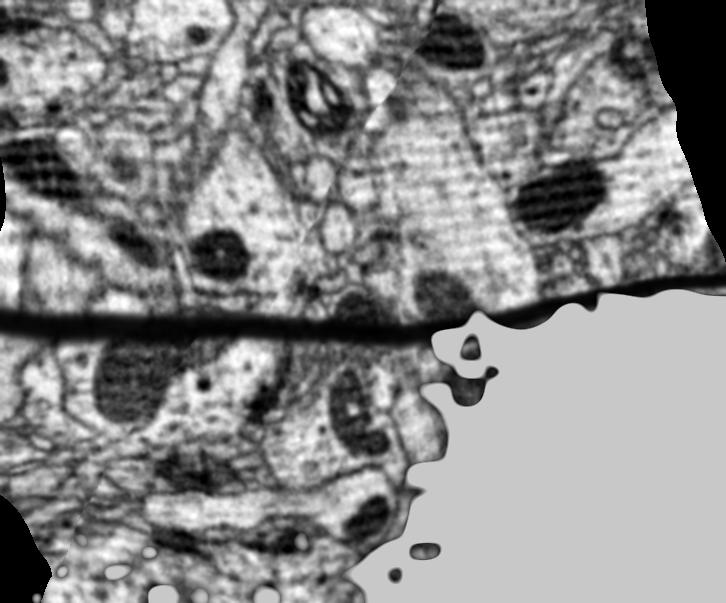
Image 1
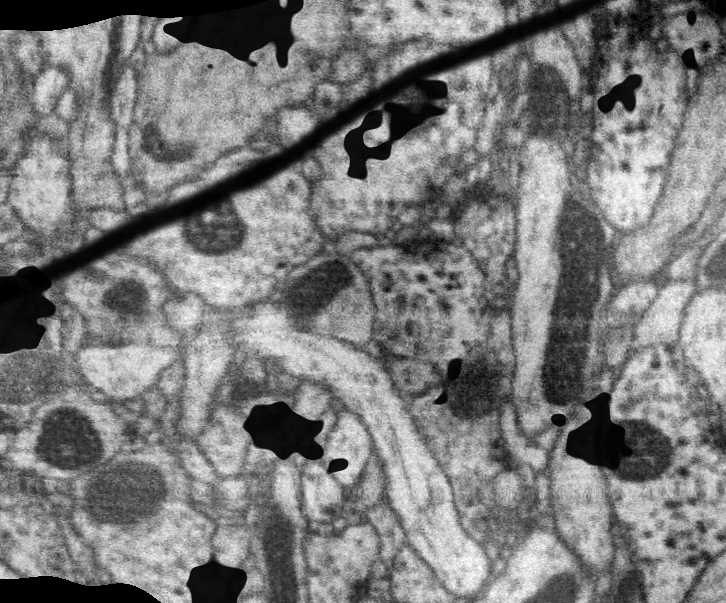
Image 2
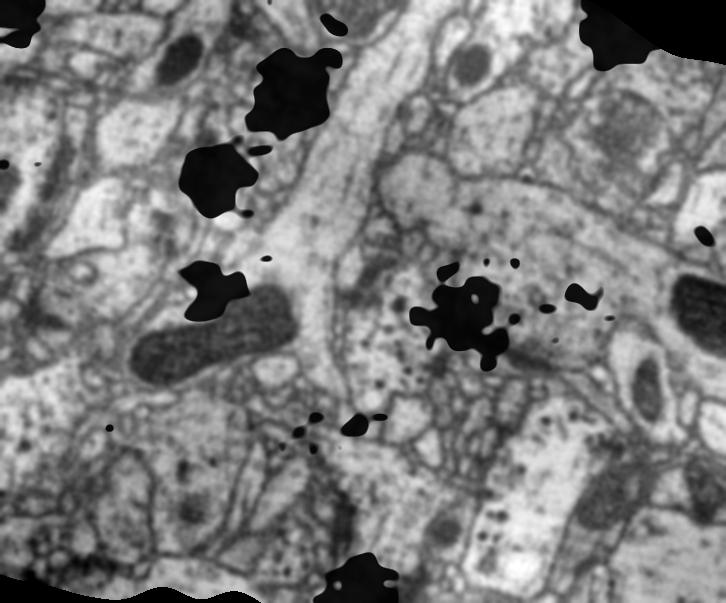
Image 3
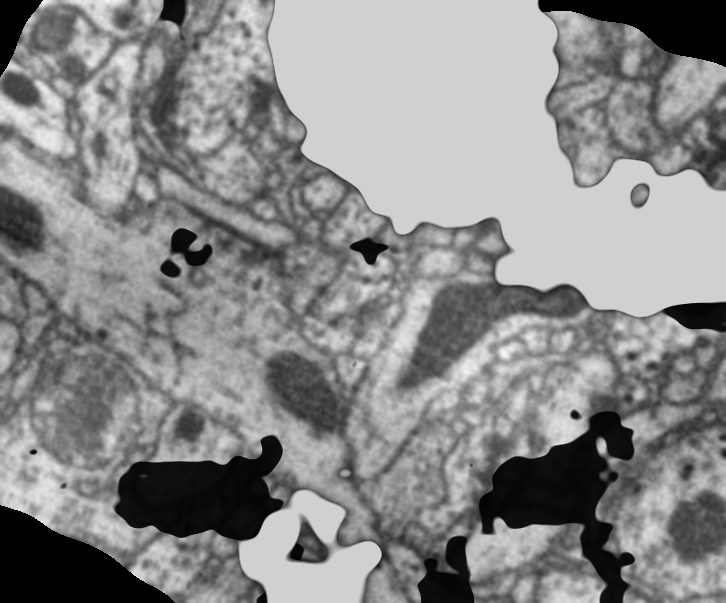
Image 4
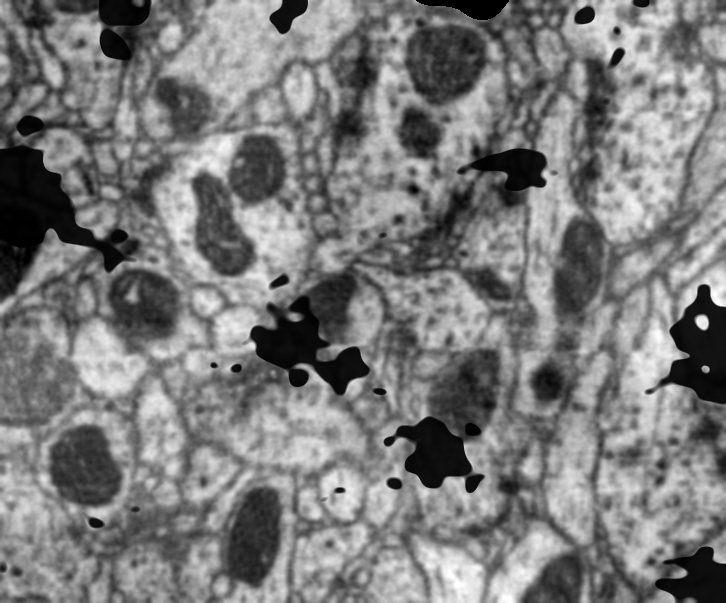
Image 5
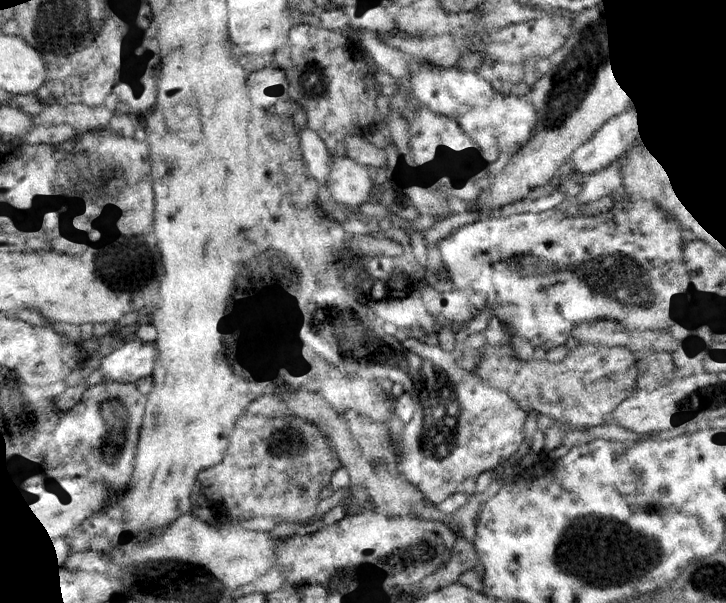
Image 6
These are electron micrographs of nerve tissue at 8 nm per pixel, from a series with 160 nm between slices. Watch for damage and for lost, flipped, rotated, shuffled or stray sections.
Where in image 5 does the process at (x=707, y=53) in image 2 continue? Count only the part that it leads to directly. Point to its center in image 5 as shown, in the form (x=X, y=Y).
(x=725, y=44)

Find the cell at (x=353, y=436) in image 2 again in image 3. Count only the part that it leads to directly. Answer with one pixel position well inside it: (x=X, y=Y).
(x=451, y=36)

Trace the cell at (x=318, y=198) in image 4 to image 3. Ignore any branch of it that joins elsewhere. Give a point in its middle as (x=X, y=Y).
(x=406, y=416)

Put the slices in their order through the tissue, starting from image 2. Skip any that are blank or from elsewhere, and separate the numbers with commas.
2, 5, 1, 6, 4, 3

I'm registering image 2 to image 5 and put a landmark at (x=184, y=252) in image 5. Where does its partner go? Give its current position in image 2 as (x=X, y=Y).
(x=166, y=233)

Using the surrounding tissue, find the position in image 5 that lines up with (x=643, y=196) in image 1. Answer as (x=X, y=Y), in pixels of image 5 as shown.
(x=272, y=594)

